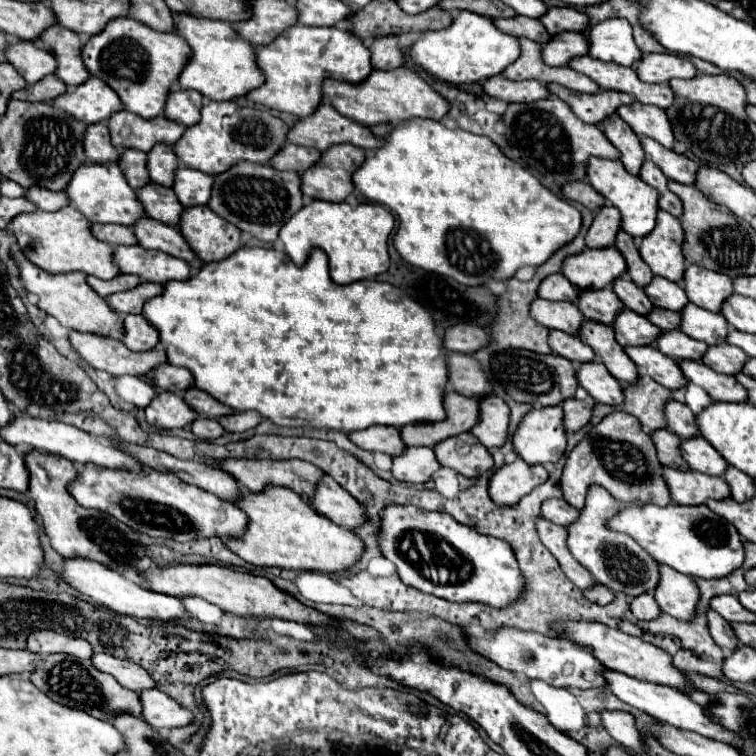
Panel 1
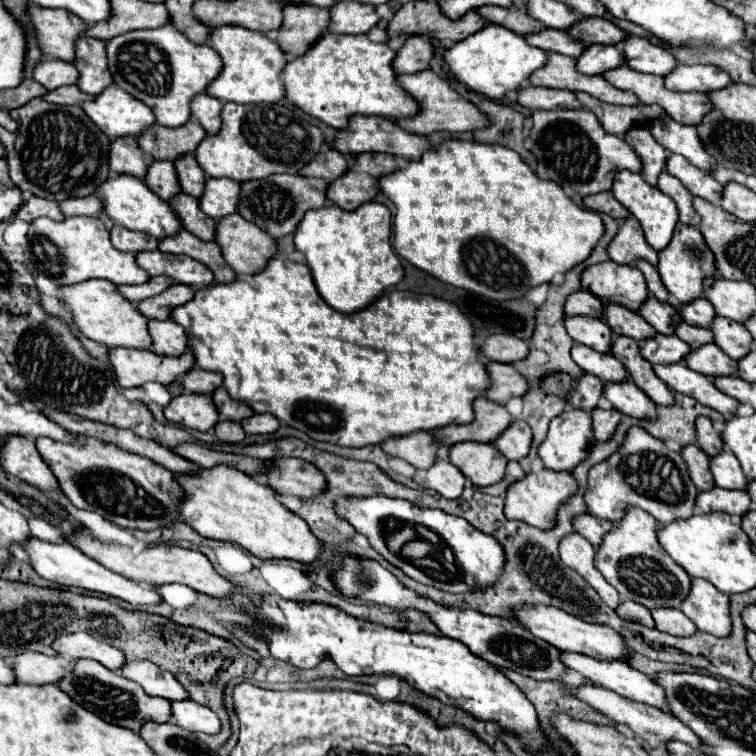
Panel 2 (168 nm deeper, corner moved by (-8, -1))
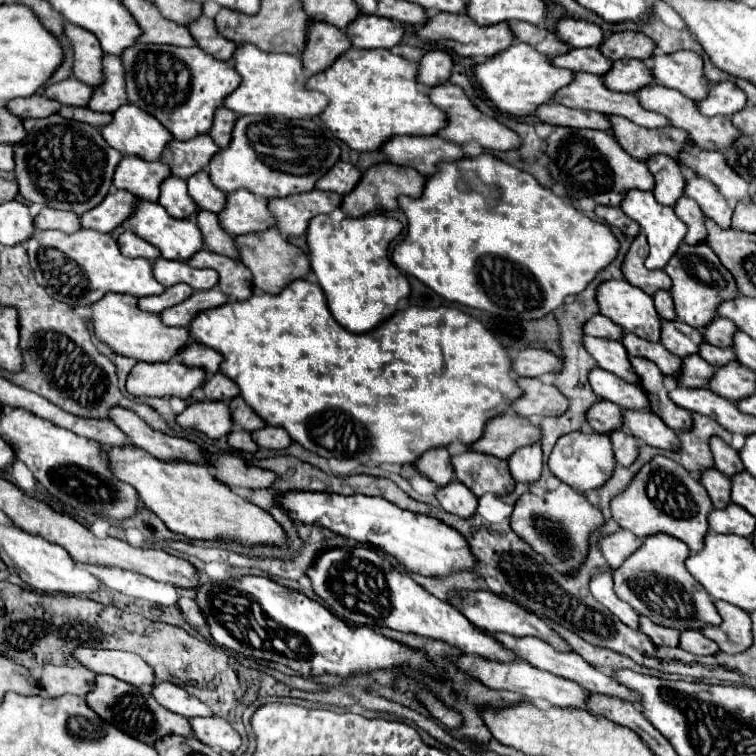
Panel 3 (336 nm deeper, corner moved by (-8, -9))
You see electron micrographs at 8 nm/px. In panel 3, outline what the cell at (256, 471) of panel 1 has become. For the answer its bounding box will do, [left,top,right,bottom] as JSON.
[109,408,207,462]

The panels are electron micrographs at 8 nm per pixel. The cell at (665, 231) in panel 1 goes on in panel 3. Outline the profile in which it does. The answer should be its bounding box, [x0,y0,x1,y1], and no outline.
[665,244,739,330]

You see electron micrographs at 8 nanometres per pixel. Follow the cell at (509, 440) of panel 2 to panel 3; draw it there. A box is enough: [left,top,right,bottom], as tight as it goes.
[507,444,543,484]

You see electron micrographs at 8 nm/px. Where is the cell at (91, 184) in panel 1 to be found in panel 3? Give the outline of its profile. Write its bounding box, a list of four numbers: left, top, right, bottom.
[129,200,205,262]

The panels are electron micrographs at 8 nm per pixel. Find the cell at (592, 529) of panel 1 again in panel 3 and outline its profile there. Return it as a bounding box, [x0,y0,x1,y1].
[615,534,721,630]

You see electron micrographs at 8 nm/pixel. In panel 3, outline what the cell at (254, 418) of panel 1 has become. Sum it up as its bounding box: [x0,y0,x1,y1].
[251,426,293,450]

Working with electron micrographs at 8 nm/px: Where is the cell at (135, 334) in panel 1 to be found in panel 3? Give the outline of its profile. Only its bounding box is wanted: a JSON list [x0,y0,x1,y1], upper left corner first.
[181,344,223,374]

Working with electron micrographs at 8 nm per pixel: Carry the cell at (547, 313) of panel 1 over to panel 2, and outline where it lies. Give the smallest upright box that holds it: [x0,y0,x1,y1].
[565,316,613,352]

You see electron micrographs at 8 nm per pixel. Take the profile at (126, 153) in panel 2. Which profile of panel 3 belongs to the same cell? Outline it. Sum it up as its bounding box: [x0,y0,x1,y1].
[113,156,171,202]

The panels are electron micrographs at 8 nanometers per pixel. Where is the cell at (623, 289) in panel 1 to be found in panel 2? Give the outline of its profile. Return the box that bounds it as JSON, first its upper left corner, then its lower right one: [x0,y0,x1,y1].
[637,296,683,334]

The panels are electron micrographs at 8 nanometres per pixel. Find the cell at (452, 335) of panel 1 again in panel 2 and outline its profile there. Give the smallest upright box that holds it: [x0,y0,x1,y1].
[479,334,527,362]

